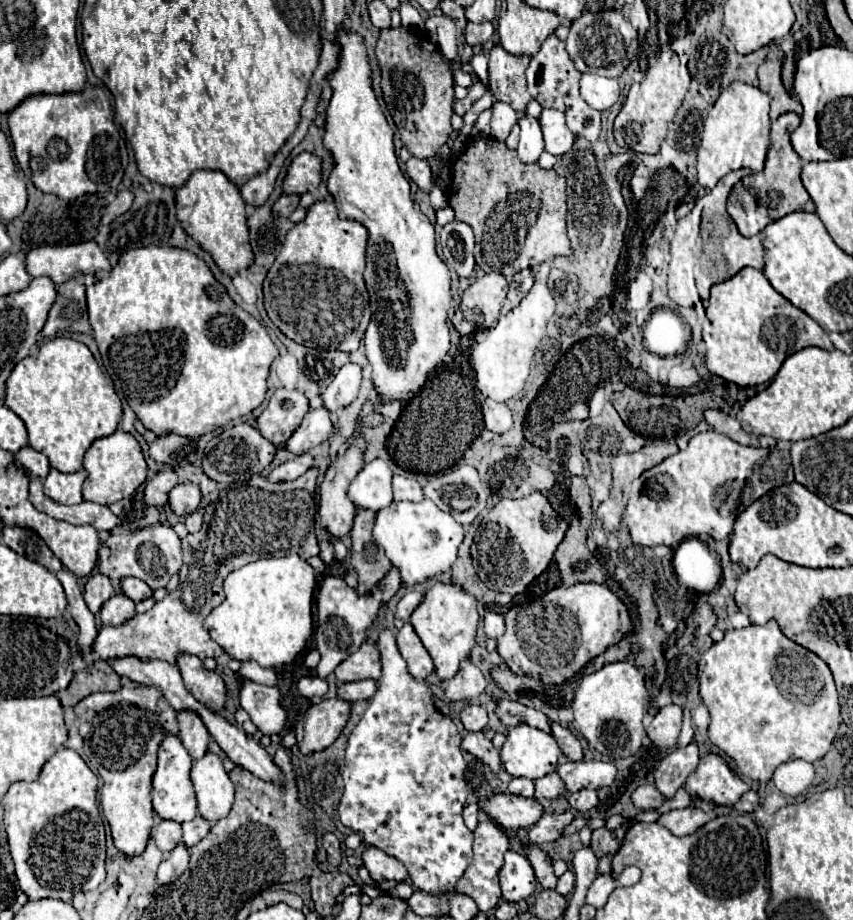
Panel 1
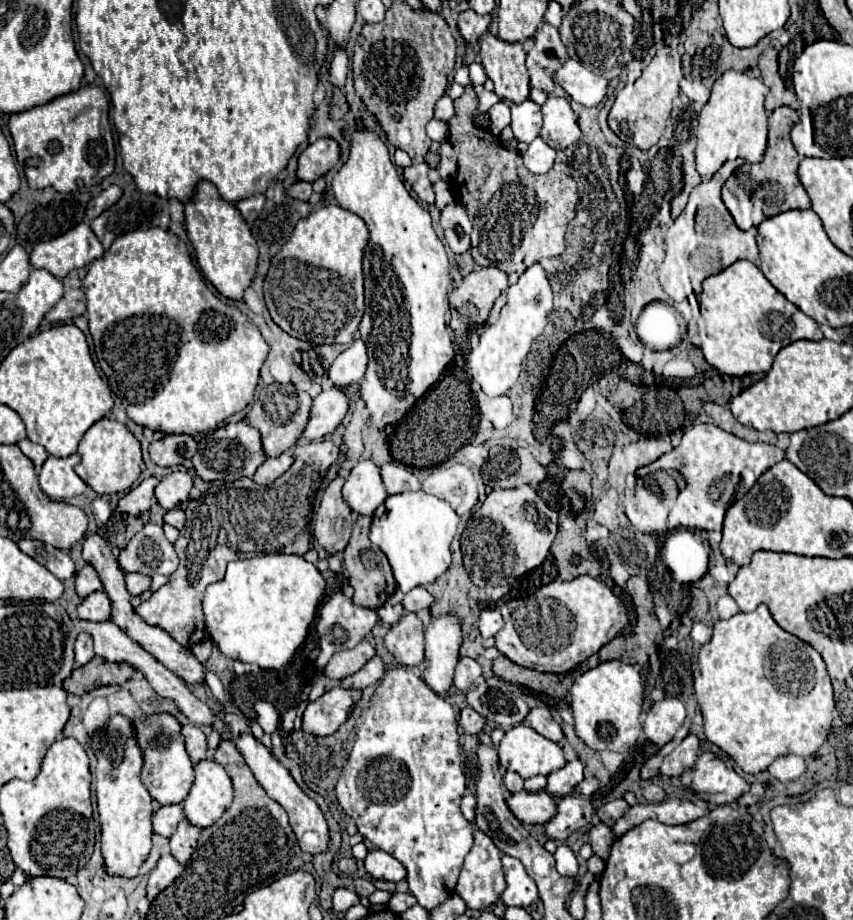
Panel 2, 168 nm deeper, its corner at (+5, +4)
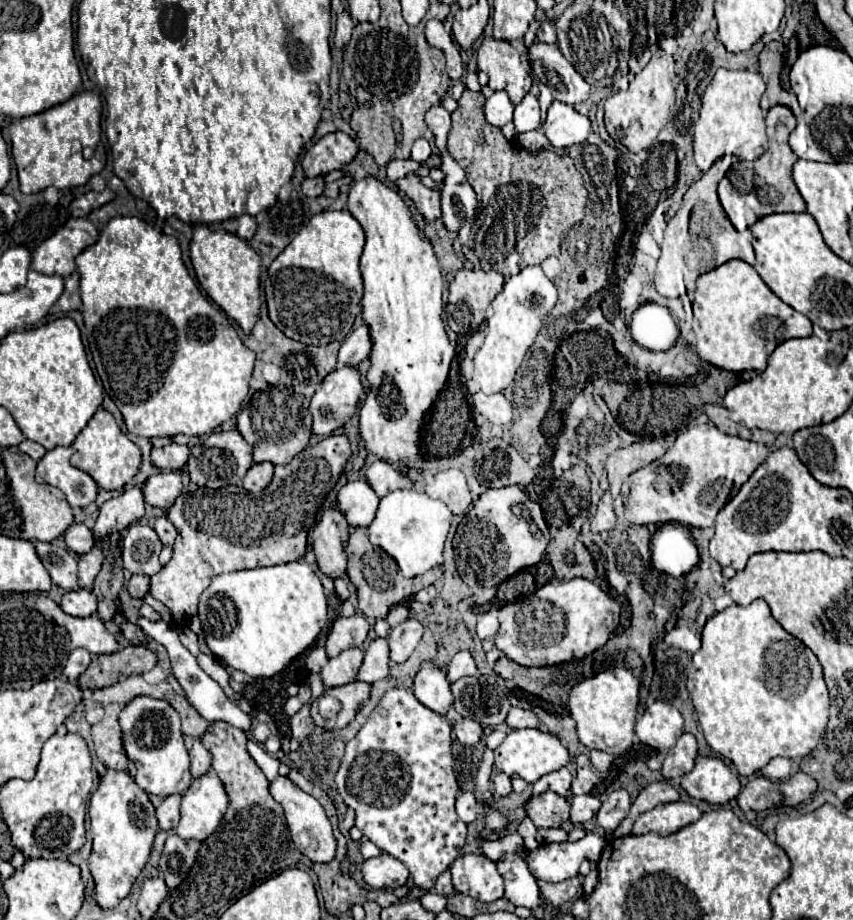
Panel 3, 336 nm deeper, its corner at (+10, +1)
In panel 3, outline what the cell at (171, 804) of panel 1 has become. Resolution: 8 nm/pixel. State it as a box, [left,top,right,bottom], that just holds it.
[120,696,192,798]

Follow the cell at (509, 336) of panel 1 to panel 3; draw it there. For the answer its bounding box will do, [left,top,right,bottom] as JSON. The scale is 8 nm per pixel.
[472,266,556,394]

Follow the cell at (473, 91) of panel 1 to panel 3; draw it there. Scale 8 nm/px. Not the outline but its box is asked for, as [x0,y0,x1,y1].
[448,90,588,276]

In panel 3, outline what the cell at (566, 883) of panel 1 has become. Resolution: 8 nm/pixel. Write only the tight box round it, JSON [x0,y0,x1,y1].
[528,834,606,882]

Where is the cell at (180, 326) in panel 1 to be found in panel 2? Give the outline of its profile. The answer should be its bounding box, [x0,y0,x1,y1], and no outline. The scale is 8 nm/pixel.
[83,227,269,435]

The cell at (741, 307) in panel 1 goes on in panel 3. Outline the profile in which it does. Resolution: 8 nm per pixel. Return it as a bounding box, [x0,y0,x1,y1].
[692,260,812,372]

